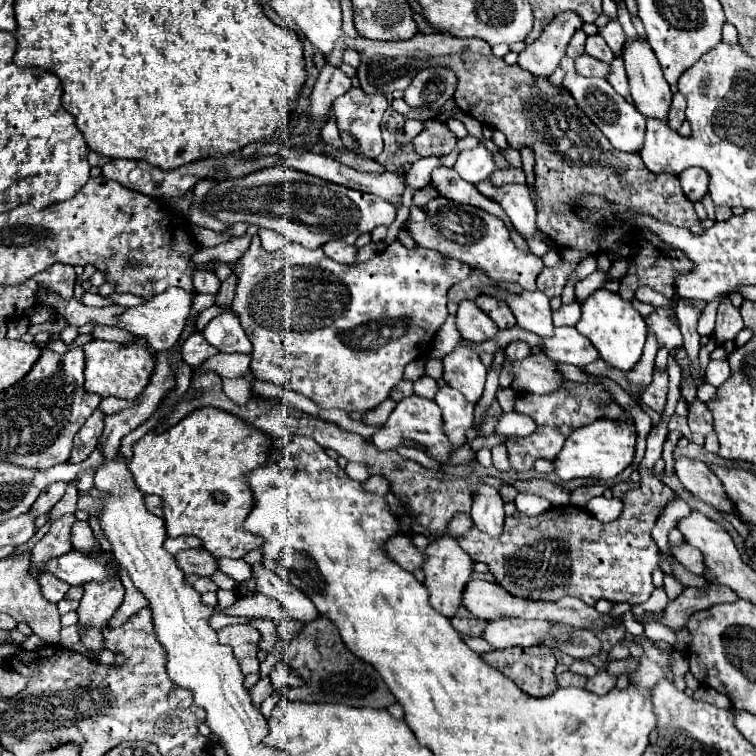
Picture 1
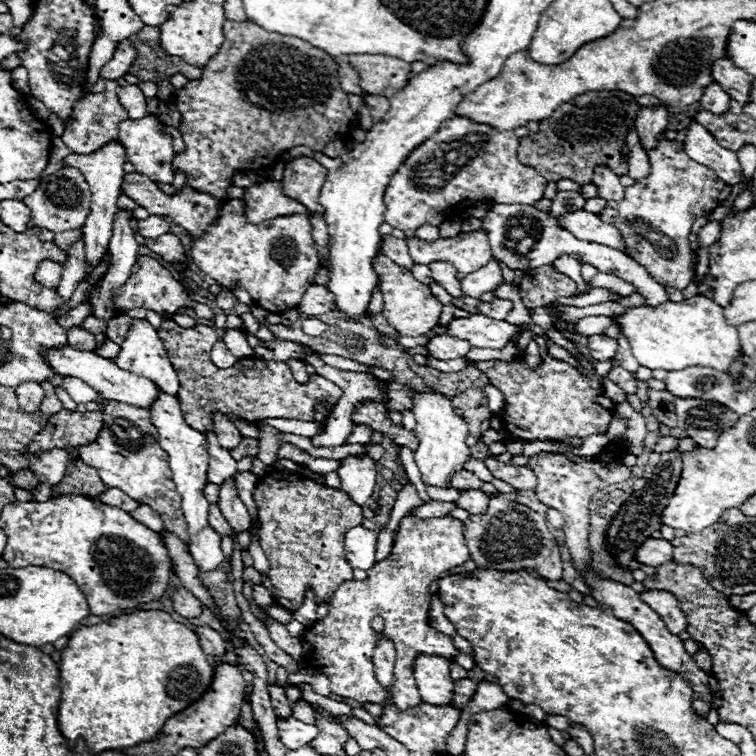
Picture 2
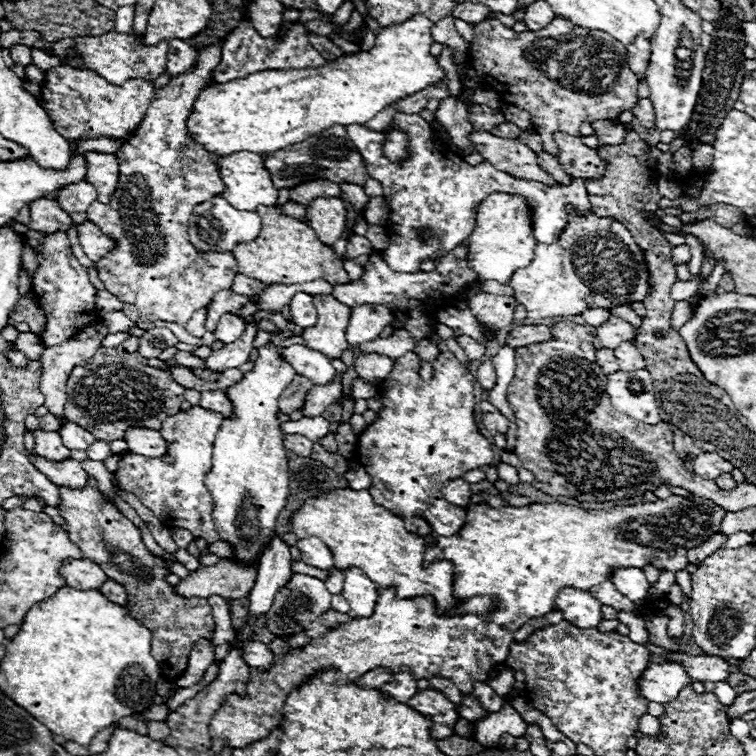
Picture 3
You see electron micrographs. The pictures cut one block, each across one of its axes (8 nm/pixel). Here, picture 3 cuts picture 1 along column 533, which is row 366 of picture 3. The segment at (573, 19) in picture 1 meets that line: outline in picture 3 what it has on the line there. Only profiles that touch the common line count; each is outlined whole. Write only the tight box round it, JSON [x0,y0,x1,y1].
[40,320,108,424]

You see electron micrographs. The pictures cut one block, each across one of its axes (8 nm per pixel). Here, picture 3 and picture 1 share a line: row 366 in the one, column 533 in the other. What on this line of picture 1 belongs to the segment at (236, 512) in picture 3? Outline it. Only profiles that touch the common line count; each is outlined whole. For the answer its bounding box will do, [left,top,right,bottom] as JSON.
[408,198,544,290]

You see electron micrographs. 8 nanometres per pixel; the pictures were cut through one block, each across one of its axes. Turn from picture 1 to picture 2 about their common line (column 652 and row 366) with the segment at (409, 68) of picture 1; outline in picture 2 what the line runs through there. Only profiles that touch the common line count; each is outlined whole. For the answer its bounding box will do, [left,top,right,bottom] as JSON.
[158,320,344,432]

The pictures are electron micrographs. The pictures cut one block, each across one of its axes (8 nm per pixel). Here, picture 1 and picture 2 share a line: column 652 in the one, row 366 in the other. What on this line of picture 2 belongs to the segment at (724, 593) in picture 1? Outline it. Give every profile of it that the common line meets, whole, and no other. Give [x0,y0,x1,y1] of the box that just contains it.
[608,366,638,394]

